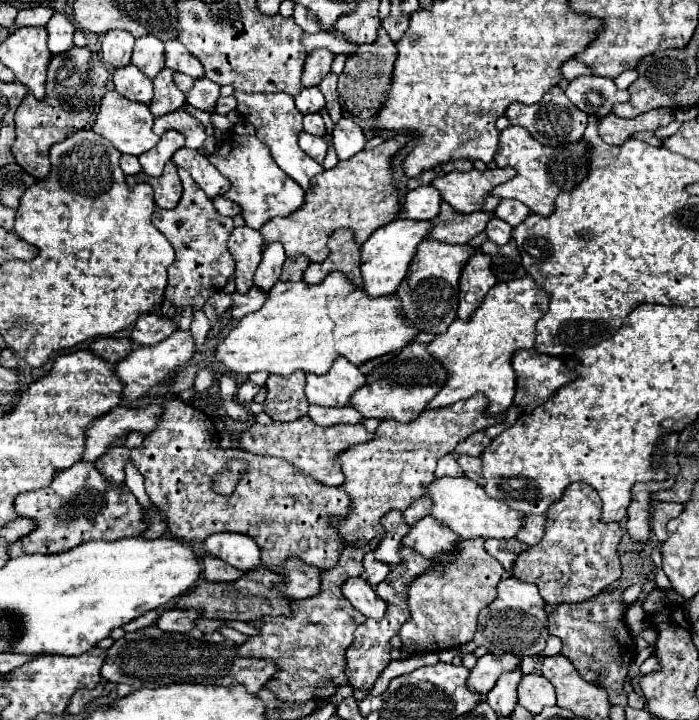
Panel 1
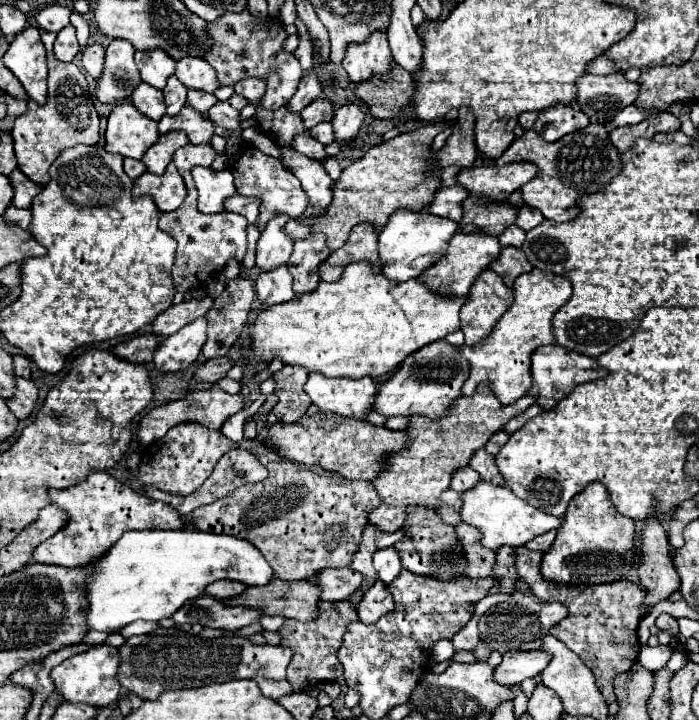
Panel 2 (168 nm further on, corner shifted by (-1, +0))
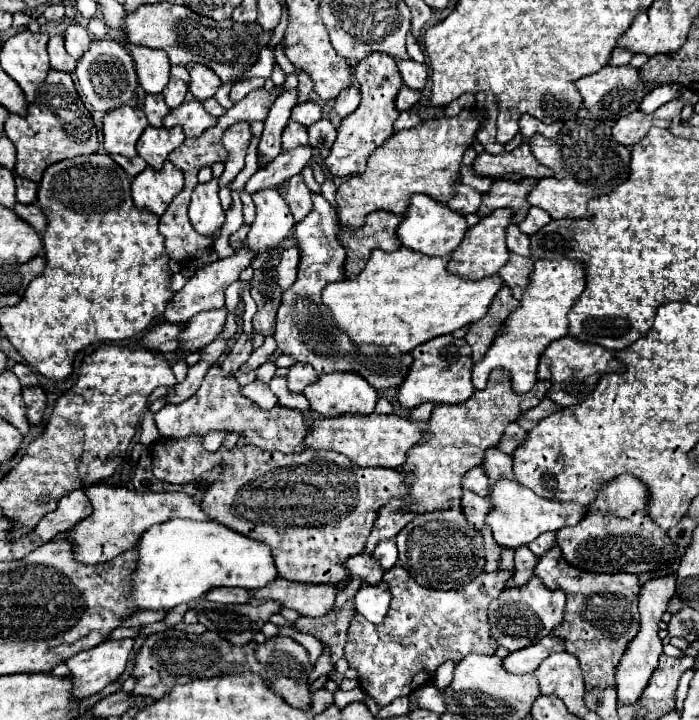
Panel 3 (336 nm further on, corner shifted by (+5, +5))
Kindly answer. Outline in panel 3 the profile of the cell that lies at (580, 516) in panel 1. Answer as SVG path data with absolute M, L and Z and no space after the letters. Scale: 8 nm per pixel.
M622 475L610 485L606 483L604 489L598 491L596 501L588 507L590 513L580 521L580 525L564 527L556 533L556 543L570 565L594 573L626 571L640 575L658 571L664 565L672 571L674 563L680 561L678 545L648 517L648 489L640 479Z

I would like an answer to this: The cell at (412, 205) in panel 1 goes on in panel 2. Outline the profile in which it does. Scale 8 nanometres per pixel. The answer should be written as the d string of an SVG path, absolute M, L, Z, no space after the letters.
M448 186L448 188L440 188L434 194L432 204L426 208L428 212L442 216L442 218L450 218L450 220L460 220L462 218L462 202L468 196L466 188L462 186Z

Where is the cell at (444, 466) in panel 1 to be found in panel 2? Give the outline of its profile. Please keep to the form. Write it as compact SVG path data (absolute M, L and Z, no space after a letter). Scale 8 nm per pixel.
M464 466L464 468L458 468L458 470L452 474L452 484L450 484L450 488L456 490L456 492L462 492L462 490L468 490L470 486L474 486L478 480L480 480L478 472L474 472L470 466Z

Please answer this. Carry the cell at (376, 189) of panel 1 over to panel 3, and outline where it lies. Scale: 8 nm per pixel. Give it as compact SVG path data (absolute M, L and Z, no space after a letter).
M474 109L460 111L456 117L440 117L424 121L422 125L396 131L382 147L368 157L368 167L362 175L346 179L338 191L338 221L342 229L358 229L364 225L364 217L372 211L392 211L402 215L408 209L408 201L414 193L426 193L436 201L448 201L454 197L454 185L460 183L462 155L476 141L476 133L482 125L484 113Z

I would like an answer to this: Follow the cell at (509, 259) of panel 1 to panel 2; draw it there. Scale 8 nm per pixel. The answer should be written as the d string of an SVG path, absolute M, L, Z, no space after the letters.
M506 246L506 248L498 254L498 258L490 264L490 268L492 268L498 276L502 276L502 280L504 280L506 286L512 286L514 280L516 280L520 274L532 270L532 264L526 260L526 256L524 256L524 252L522 252L520 248L514 250L514 246L512 246L512 248Z

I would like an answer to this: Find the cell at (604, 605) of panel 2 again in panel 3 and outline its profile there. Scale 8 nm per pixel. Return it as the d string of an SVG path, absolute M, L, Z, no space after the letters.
M552 547L548 553L544 553L536 565L536 577L540 577L550 589L564 589L566 591L566 613L560 627L552 631L554 637L562 637L566 641L566 651L572 653L576 659L580 659L580 667L584 673L586 689L606 689L614 687L616 683L616 665L620 663L620 657L624 655L624 649L628 647L628 641L638 633L640 625L640 613L638 613L638 593L640 593L640 581L636 575L628 573L588 573L582 569L576 569L568 565L568 561L562 561L562 553L558 547Z

